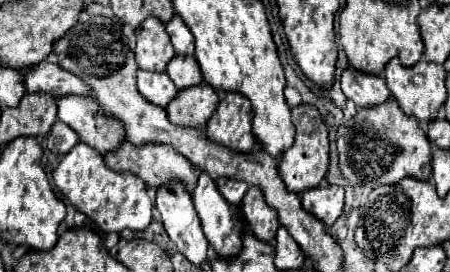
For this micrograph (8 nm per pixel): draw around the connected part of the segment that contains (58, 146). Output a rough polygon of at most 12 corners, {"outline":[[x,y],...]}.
{"outline":[[57,121],[55,187],[103,233],[143,231],[153,203],[133,173]]}

